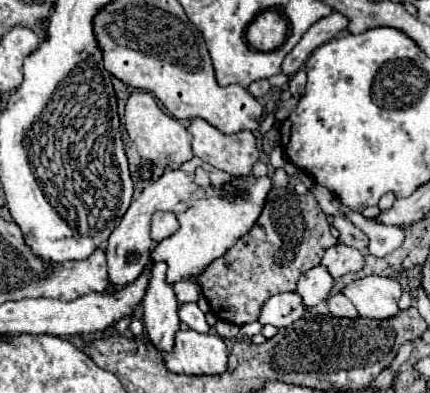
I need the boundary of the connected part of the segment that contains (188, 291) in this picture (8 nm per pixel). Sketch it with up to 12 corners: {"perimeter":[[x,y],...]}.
{"perimeter":[[194,282],[174,284],[178,302],[196,302],[200,290]]}

